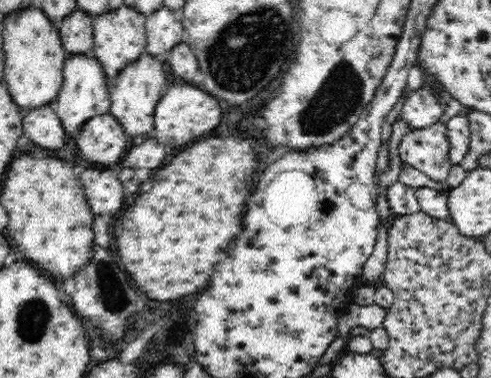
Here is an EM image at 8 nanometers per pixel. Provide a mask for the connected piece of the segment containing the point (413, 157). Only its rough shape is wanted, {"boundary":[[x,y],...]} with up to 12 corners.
{"boundary":[[446,122],[400,141],[400,156],[448,186],[452,144]]}

